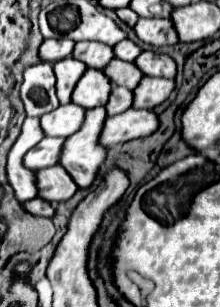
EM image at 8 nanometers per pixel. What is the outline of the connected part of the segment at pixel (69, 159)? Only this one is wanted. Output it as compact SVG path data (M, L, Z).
M104 108L88 110L88 116L84 116L80 132L68 136L60 152L58 164L66 168L66 172L80 188L88 188L94 182L98 168L106 160L106 148L98 144L104 120L106 120Z

